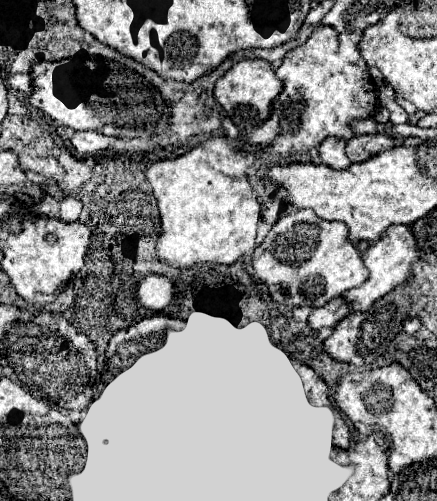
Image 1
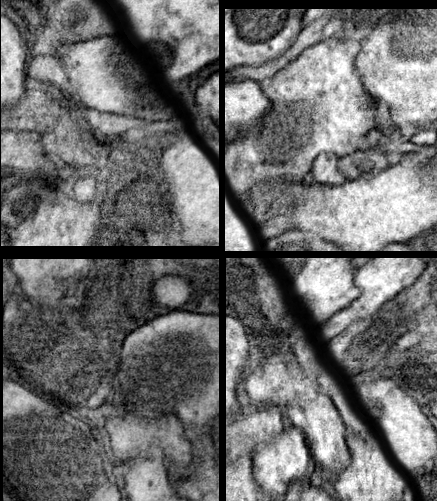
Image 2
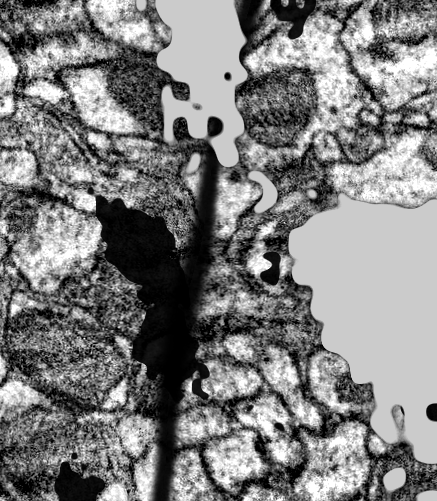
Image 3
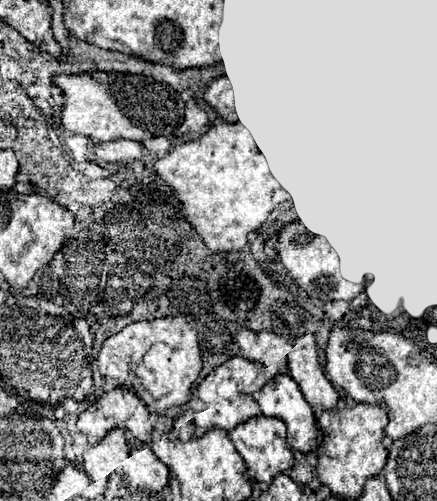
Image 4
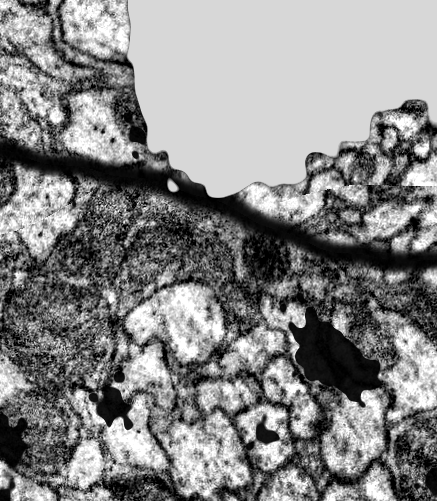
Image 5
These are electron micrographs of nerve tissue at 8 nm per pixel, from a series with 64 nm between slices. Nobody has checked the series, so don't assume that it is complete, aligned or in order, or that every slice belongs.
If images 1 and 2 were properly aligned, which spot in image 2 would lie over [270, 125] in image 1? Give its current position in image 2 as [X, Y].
[260, 144]

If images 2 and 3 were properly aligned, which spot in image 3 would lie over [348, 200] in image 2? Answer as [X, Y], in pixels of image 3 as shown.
[345, 180]

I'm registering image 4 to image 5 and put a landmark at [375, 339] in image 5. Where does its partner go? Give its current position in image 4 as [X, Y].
[370, 352]

